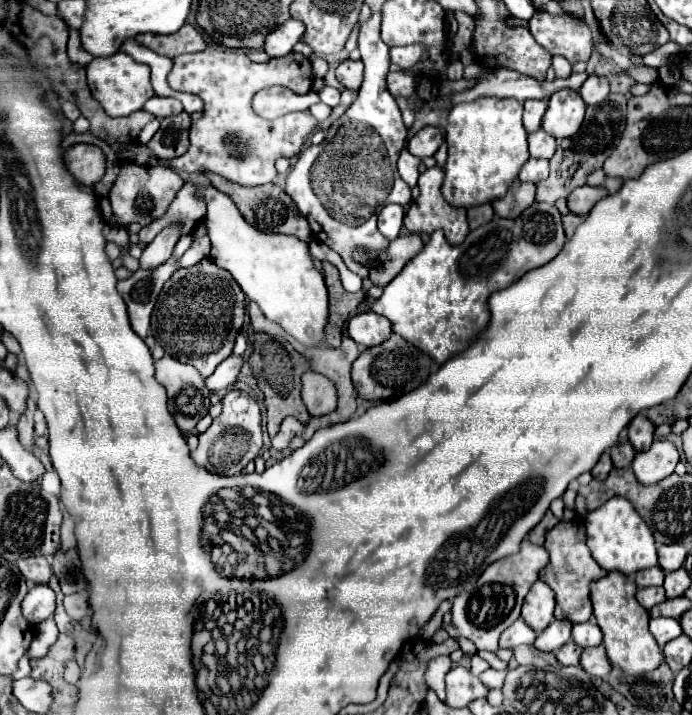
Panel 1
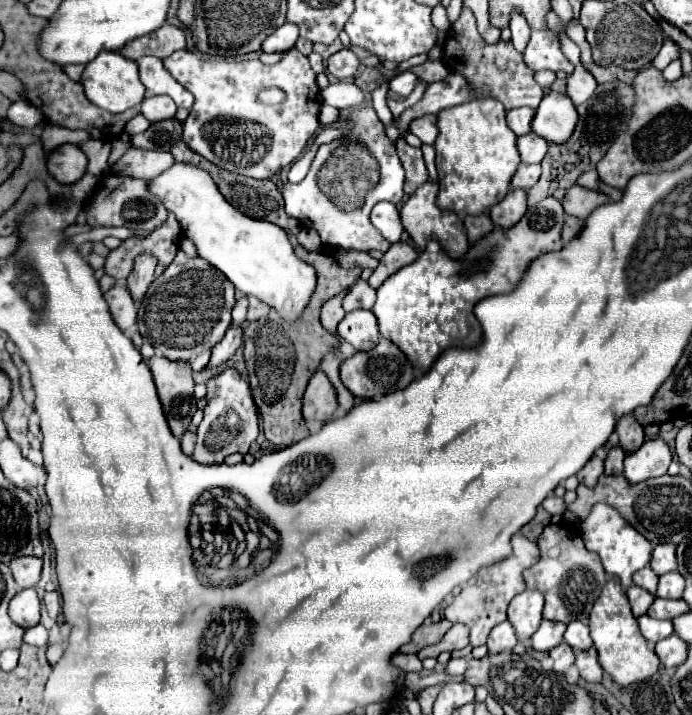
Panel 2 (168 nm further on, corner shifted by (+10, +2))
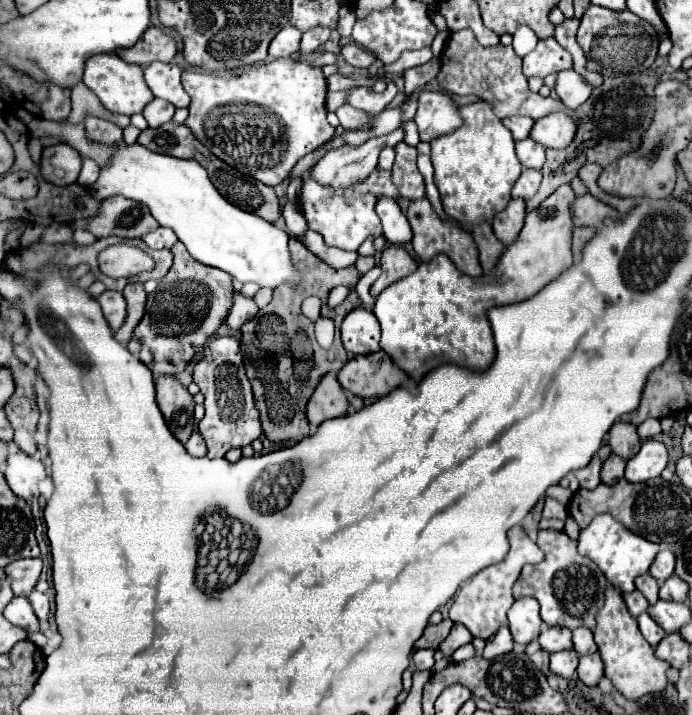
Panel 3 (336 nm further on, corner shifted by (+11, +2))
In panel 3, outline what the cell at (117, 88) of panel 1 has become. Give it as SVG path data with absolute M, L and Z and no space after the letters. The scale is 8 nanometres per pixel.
M98 54L86 60L84 68L84 84L100 98L106 110L116 112L116 114L138 114L144 110L144 106L154 98L152 92L148 92L148 86L144 84L144 74L142 68L130 62L124 62L116 54Z

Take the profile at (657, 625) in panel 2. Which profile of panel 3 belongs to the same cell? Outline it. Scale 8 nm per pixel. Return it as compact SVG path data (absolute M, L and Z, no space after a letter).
M646 612L644 614L640 614L638 618L638 626L640 626L640 632L642 632L642 636L648 640L648 644L654 648L664 636L666 636L666 632L664 632L664 628L660 628Z

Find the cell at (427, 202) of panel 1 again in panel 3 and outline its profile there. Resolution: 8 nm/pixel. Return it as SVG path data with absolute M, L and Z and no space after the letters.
M422 198L422 200L412 200L410 206L408 206L408 222L412 226L412 232L414 232L414 238L412 238L412 246L414 246L414 252L420 260L430 260L432 256L436 254L446 254L458 268L460 272L468 274L468 276L480 276L482 274L482 268L480 268L480 262L478 262L478 256L476 256L476 244L472 240L472 236L462 230L456 222L452 220L442 220L428 198Z

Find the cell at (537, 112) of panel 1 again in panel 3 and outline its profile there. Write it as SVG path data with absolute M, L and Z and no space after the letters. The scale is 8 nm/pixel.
M510 116L510 118L504 118L502 122L512 132L514 140L524 140L534 126L534 120L530 116Z

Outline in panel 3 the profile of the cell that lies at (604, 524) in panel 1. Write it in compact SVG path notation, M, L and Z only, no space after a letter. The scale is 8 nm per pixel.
M608 514L596 516L584 530L580 530L578 538L578 552L596 562L596 566L604 572L604 576L612 582L612 586L620 588L622 592L634 590L634 578L648 572L658 550L660 550L658 544L632 534L628 528L624 528L624 524L620 524Z

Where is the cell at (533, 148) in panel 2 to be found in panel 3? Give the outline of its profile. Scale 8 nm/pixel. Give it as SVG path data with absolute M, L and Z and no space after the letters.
M524 138L516 142L516 154L524 168L542 168L544 164L544 146L534 142L532 138Z

